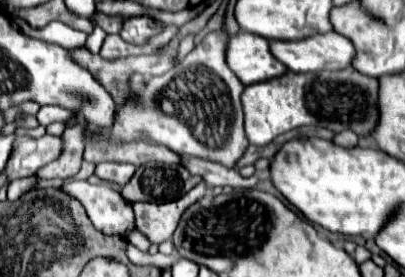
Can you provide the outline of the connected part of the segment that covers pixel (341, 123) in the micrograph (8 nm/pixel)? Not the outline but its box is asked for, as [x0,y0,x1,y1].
[241,66,379,146]

